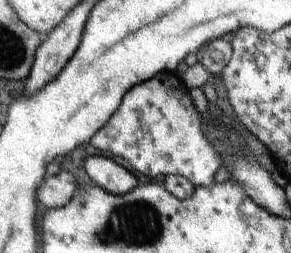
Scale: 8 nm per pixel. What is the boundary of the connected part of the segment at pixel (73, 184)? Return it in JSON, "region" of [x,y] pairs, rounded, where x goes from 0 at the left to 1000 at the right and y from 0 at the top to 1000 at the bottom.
{"region":[[[210,672],[192,692],[162,692],[124,747],[124,791],[162,826],[216,818],[237,802],[265,747],[265,719],[244,680]]]}

